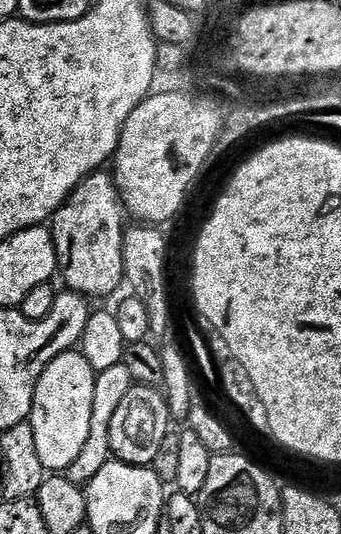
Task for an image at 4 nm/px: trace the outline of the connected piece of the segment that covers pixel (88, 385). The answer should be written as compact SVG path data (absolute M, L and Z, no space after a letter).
M80 349L65 350L55 356L39 376L34 392L31 423L39 458L49 472L65 472L83 452L91 433L92 412L95 408L95 386L98 371L93 370Z

